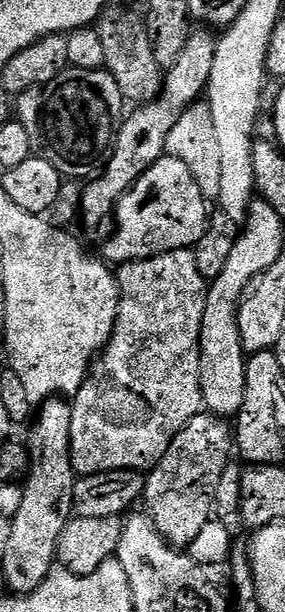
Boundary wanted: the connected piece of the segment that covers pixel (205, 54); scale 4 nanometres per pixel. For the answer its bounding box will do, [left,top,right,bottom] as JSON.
[79,31,218,228]

